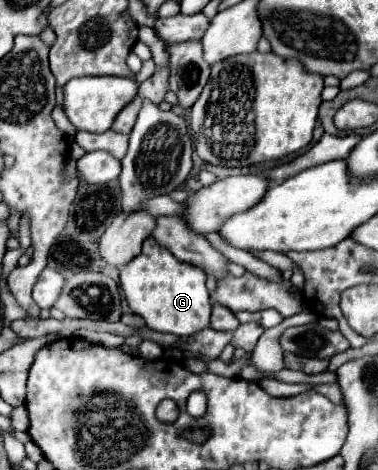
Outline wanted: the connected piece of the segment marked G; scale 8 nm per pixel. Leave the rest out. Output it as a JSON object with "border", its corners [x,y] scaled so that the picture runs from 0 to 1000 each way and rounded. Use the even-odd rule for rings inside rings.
{"border":[[[405,504],[378,517],[373,538],[315,572],[315,598],[341,657],[384,679],[405,704],[458,709],[468,717],[505,717],[553,696],[558,645],[542,611],[542,581],[511,564],[489,564],[421,521]]]}

